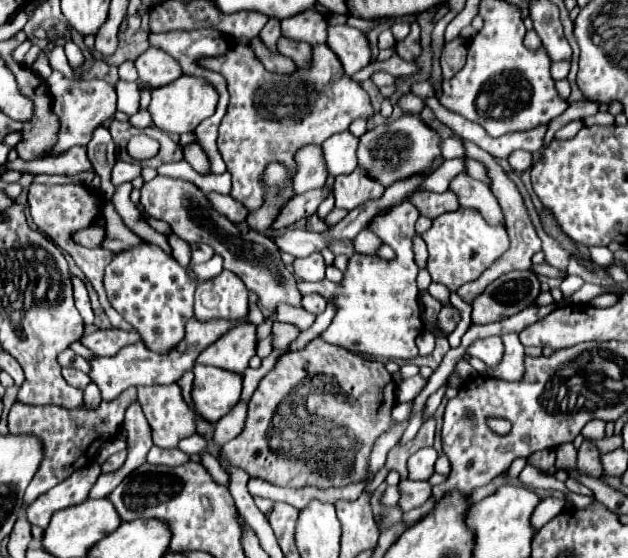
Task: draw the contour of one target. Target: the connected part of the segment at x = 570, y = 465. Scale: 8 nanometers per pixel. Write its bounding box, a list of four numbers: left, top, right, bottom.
[555,443,577,470]

